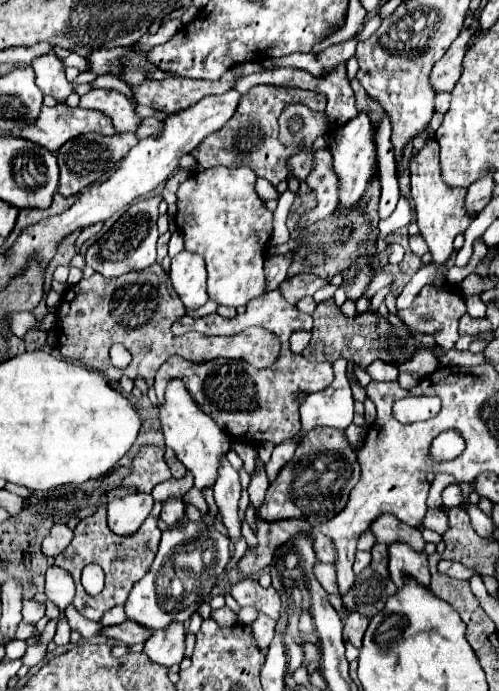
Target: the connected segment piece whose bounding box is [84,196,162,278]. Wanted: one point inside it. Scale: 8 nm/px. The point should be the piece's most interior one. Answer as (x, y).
(130, 244)

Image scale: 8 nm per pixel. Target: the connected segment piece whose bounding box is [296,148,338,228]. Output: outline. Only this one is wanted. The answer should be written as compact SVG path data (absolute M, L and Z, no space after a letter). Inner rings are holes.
M320 148L316 152L316 166L312 170L312 174L306 178L308 186L314 190L318 204L304 214L306 224L296 224L298 228L306 228L326 216L330 216L336 208L338 202L338 182L332 170L332 154L328 148Z

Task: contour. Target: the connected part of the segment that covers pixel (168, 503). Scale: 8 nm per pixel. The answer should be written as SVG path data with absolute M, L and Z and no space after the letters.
M168 498L168 500L162 502L160 518L162 518L168 526L176 526L176 522L184 518L184 508L186 508L186 504L182 502L182 498Z

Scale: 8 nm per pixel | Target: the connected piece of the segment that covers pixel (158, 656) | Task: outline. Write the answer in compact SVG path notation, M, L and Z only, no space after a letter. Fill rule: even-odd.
M172 622L168 628L156 630L146 640L144 652L152 658L152 662L170 668L174 664L180 664L184 658L184 648L186 648L184 638L186 638L184 624Z

